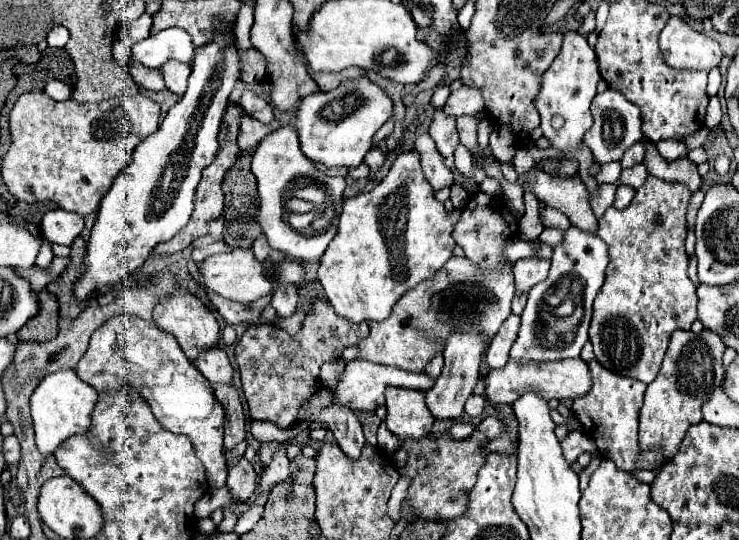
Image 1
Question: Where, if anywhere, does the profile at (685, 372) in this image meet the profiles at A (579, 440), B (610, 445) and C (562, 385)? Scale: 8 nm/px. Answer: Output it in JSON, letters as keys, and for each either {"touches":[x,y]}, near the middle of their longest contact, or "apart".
{"A":"apart","B":{"touches":[638,426]},"C":"apart"}

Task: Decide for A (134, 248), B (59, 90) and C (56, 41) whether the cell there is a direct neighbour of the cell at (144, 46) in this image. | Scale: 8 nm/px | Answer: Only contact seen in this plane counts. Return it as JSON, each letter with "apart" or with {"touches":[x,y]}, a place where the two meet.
{"A":{"touches":[193,56]},"B":"apart","C":"apart"}

